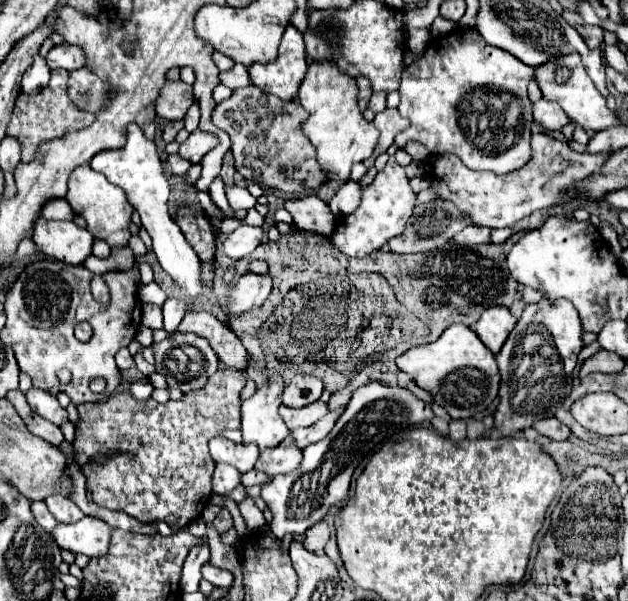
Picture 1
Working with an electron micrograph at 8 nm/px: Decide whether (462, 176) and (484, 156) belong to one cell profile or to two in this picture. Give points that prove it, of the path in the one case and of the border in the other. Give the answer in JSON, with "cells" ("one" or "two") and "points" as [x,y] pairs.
{"cells":"two","points":[[430,154],[455,153],[464,162],[464,165],[470,169],[505,175],[521,169],[530,162],[533,155],[531,134]]}

